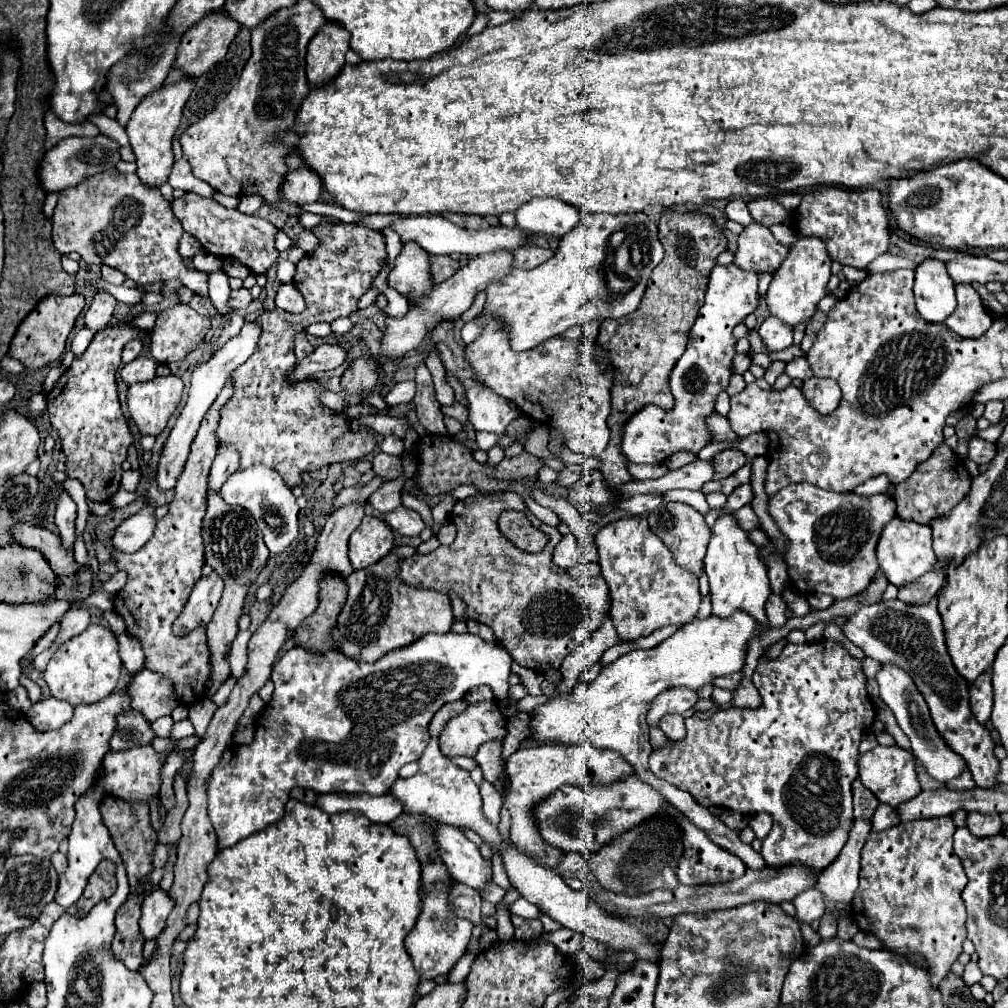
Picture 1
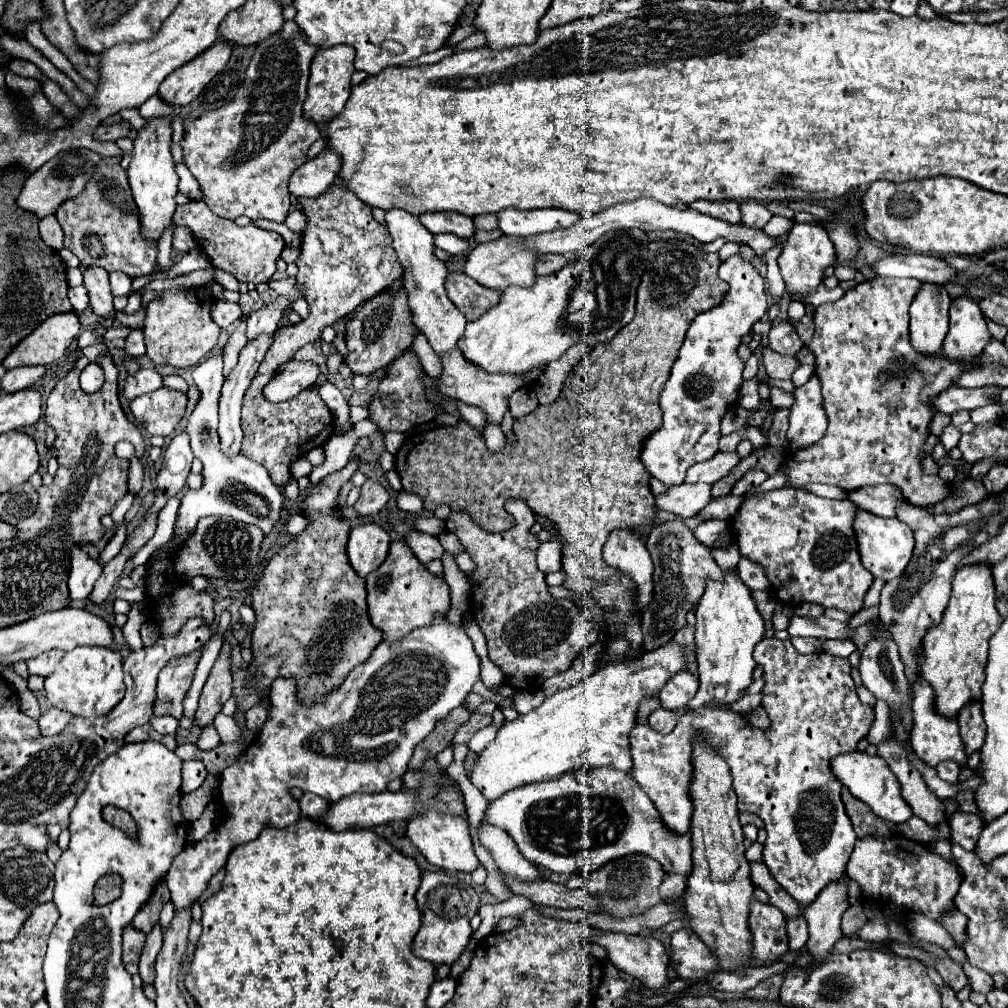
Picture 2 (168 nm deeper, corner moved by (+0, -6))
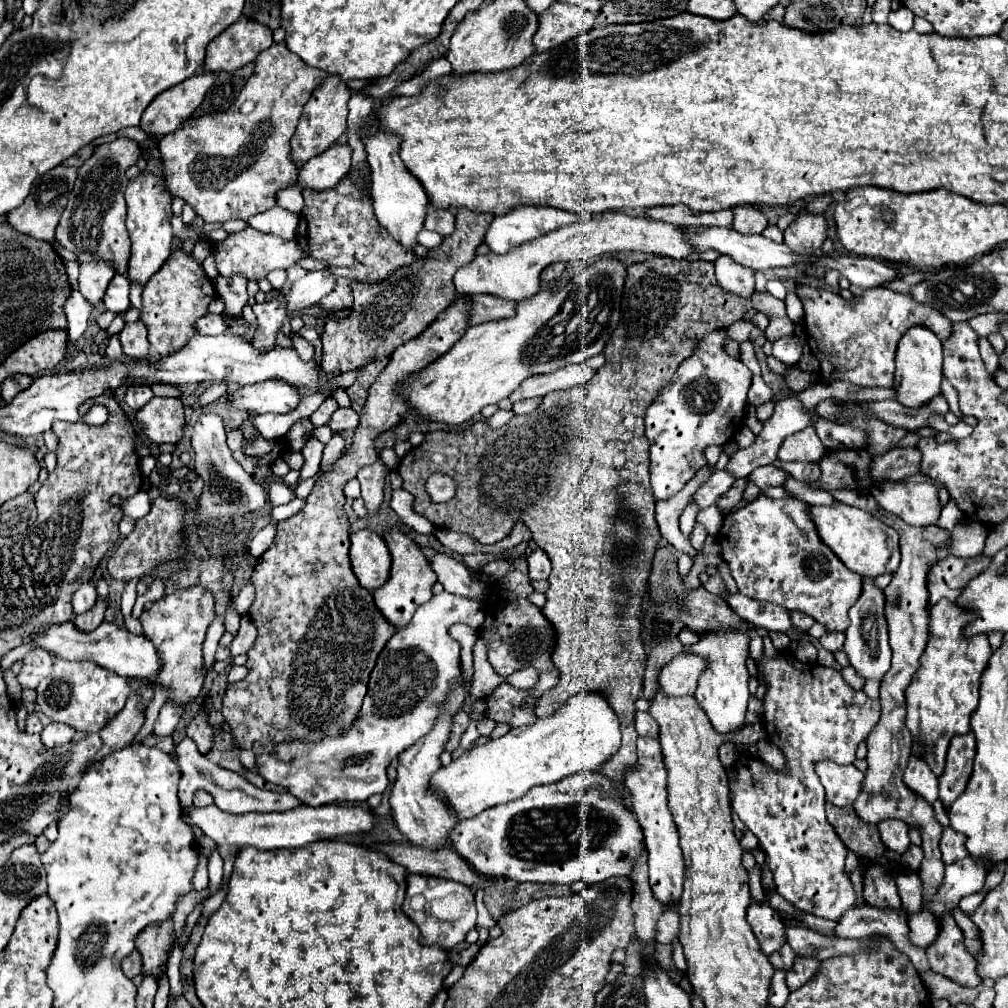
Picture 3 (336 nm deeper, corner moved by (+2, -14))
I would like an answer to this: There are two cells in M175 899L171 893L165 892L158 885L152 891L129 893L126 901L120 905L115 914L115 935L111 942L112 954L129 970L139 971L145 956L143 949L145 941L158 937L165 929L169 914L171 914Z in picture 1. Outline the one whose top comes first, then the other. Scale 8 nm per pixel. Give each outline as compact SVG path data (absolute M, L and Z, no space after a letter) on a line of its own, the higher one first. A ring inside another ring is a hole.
M158 885L149 893L145 893L139 918L139 926L145 941L158 937L165 929L173 906L175 906L175 899L172 898L171 893L165 892Z
M145 892L129 893L115 914L115 935L111 942L112 954L129 970L139 971L145 956L144 935L139 926Z

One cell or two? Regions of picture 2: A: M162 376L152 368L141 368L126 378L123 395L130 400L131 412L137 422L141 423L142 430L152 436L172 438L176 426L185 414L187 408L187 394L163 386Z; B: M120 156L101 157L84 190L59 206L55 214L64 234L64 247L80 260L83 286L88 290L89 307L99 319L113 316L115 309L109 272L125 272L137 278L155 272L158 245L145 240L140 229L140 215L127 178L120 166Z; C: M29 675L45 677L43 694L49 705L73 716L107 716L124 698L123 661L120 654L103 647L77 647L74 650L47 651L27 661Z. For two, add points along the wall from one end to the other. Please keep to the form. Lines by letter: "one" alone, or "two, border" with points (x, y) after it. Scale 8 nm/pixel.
A: two, border (162, 386), (139, 395), (130, 401)
B: two, border (82, 268), (98, 265), (108, 273)
C: two, border (65, 652), (55, 664), (53, 670), (44, 676)

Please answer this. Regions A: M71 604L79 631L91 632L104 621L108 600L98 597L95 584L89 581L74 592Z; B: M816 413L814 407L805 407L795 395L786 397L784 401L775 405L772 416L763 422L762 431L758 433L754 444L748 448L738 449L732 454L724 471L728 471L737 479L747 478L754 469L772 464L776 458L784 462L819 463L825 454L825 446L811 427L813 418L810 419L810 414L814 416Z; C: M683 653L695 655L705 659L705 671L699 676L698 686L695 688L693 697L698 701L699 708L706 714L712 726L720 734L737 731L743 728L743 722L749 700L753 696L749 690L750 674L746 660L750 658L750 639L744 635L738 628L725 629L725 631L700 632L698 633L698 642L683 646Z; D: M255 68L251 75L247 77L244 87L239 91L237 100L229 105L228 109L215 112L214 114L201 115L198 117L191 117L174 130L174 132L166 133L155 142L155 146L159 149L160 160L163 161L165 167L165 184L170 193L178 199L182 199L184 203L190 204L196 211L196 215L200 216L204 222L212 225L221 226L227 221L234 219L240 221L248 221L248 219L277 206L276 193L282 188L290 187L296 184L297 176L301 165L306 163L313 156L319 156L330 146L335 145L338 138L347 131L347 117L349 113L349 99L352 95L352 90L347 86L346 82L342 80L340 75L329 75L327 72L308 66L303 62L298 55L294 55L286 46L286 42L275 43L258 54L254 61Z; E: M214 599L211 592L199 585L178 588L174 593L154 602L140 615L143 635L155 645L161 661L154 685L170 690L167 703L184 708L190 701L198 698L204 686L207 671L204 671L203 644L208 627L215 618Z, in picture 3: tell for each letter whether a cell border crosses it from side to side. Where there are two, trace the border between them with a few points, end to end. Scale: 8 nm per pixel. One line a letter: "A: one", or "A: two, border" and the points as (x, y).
A: two, border (99, 597), (87, 611), (76, 615)
B: two, border (810, 427), (806, 426), (788, 435), (779, 445), (777, 457)
C: one
D: two, border (328, 74), (313, 90), (302, 106), (295, 130), (290, 138), (290, 155), (299, 168)
E: one

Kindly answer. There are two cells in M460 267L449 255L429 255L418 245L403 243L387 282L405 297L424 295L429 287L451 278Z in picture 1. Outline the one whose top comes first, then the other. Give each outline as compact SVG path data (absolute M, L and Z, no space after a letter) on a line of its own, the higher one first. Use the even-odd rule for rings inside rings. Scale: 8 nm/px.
M403 243L400 256L388 275L388 285L405 297L424 295L433 286L428 255L418 245Z
M428 255L429 277L433 284L441 284L444 280L451 278L461 267L457 260L449 255Z

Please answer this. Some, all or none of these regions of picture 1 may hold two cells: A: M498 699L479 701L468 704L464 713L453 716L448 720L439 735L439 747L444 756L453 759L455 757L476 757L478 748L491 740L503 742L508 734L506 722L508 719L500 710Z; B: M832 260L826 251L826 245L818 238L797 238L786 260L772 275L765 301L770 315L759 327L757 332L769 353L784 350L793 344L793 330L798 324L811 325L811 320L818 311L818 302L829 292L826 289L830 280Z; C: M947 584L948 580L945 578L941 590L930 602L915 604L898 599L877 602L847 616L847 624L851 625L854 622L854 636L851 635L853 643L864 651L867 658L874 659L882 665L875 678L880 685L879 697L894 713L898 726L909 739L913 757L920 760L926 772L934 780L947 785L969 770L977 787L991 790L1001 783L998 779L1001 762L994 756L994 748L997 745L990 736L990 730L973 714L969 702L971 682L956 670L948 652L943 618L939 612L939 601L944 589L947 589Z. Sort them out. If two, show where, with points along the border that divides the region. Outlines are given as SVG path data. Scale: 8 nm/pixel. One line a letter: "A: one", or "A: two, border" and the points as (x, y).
A: one
B: two, border (770, 315), (778, 317), (785, 324), (793, 328)
C: two, border (882, 665), (895, 664), (909, 675), (927, 703), (939, 734), (967, 763), (968, 769)

